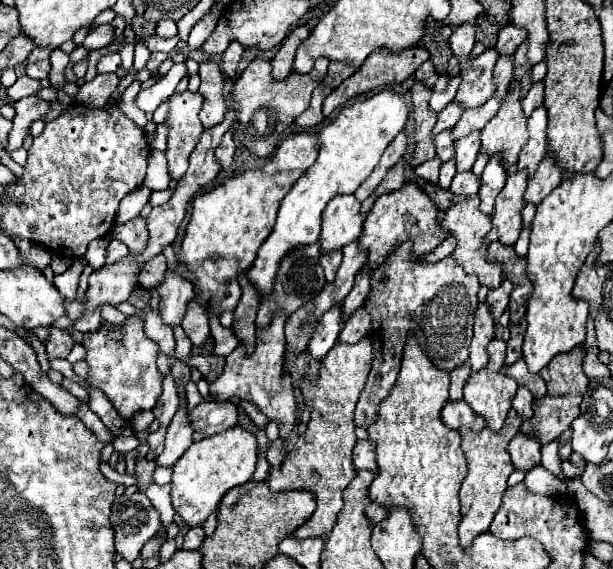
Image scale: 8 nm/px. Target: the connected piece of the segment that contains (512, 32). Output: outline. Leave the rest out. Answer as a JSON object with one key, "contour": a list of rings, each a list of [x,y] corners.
{"contour":[[[509,23],[499,31],[499,41],[497,41],[495,49],[501,55],[513,55],[515,49],[525,41],[525,37],[527,37],[527,31],[523,31],[521,27],[515,27],[513,23]]]}

